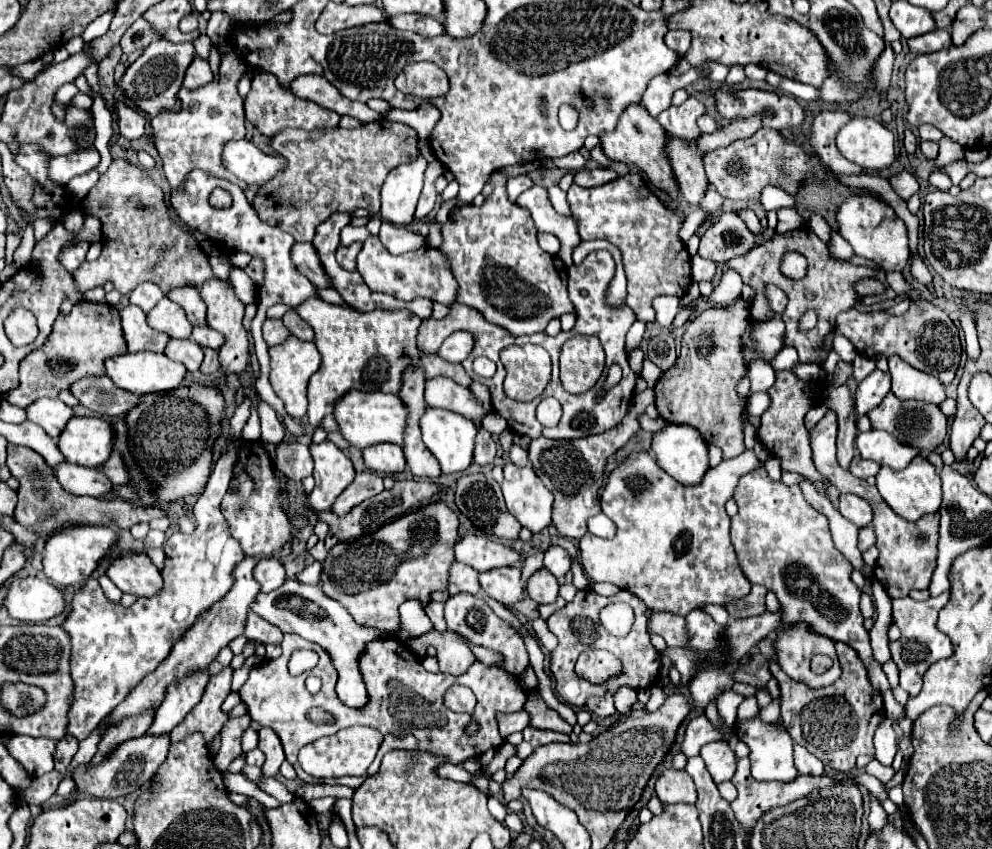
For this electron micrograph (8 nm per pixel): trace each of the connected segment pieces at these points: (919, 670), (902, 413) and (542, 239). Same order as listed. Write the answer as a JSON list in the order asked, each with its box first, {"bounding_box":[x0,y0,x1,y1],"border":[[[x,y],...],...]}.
[{"bounding_box":[890,590,954,696],"border":[[[948,590],[942,592],[936,598],[928,598],[926,602],[916,602],[910,596],[906,596],[906,598],[890,598],[890,602],[892,602],[892,624],[896,624],[900,628],[900,632],[902,632],[902,636],[896,642],[890,642],[892,660],[896,662],[896,666],[900,670],[900,686],[910,696],[916,696],[920,692],[924,672],[934,662],[938,662],[942,658],[948,658],[954,652],[950,638],[936,628],[938,612],[948,602],[948,598],[950,598]]]},{"bounding_box":[868,392,948,452],"border":[[[892,392],[886,394],[886,398],[882,400],[878,408],[868,412],[868,418],[872,422],[872,428],[890,432],[900,444],[910,444],[912,448],[918,448],[920,452],[936,450],[948,434],[948,418],[940,410],[940,406],[918,404],[916,400],[898,400]]]},{"bounding_box":[538,234,560,256],"border":[[[538,234],[538,242],[540,242],[540,248],[548,254],[556,256],[560,250],[560,240],[554,234]]]}]

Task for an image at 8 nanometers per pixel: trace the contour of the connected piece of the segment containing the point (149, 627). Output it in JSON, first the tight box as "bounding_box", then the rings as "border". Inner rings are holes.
{"bounding_box":[62,438,246,742],"border":[[[244,438],[234,442],[234,448],[220,454],[214,464],[214,472],[208,480],[206,490],[194,506],[196,530],[186,536],[174,532],[166,544],[166,560],[162,568],[162,592],[158,596],[138,598],[130,608],[114,604],[106,598],[98,580],[88,580],[72,600],[72,610],[62,622],[62,628],[70,636],[70,674],[74,680],[74,698],[68,712],[66,736],[74,736],[78,742],[84,740],[130,692],[152,672],[166,656],[170,648],[194,626],[198,616],[212,608],[234,584],[234,564],[244,560],[240,544],[230,536],[226,520],[220,512],[220,502],[234,476],[234,460],[238,448],[246,444]],[[184,608],[184,620],[176,618],[176,610]]]}

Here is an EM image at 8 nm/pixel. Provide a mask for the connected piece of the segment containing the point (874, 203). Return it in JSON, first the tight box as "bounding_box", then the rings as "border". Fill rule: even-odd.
{"bounding_box":[836,194,910,272],"border":[[[852,194],[848,196],[836,212],[838,234],[852,246],[856,256],[876,262],[886,272],[902,270],[910,260],[908,230],[906,224],[896,216],[890,204],[874,194]]]}

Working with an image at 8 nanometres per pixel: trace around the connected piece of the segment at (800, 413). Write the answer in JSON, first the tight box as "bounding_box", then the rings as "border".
{"bounding_box":[758,370,838,502],"border":[[[782,370],[782,372],[776,372],[776,384],[768,390],[770,394],[770,408],[762,414],[762,426],[758,430],[758,440],[762,440],[762,444],[780,458],[780,466],[782,466],[782,472],[798,472],[802,476],[808,476],[812,478],[814,482],[822,484],[824,490],[826,490],[826,496],[830,498],[830,502],[838,502],[838,488],[834,486],[828,486],[826,484],[826,478],[822,478],[822,474],[814,468],[814,460],[812,460],[812,448],[810,448],[810,440],[808,440],[808,430],[804,428],[804,414],[810,410],[810,406],[814,404],[812,398],[814,394],[808,390],[810,384],[804,384],[800,382],[792,370]]]}

